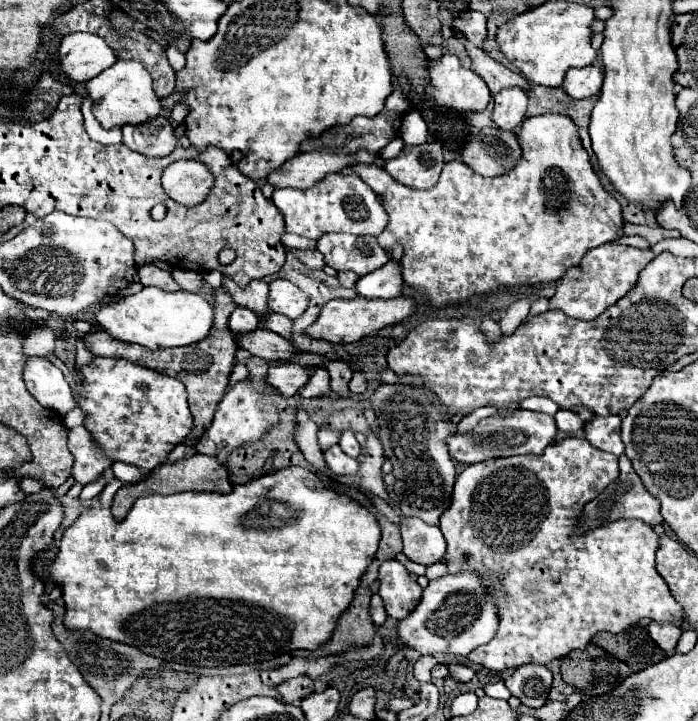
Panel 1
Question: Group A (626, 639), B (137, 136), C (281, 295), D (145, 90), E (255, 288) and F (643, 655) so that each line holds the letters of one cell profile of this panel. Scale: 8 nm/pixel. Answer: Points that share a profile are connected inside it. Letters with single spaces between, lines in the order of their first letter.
A F
B
C
D
E

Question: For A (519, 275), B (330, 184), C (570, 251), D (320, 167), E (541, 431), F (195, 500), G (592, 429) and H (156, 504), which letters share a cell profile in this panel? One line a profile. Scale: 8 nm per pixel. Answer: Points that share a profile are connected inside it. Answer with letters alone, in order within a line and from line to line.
A C
B
D
E
F H
G

